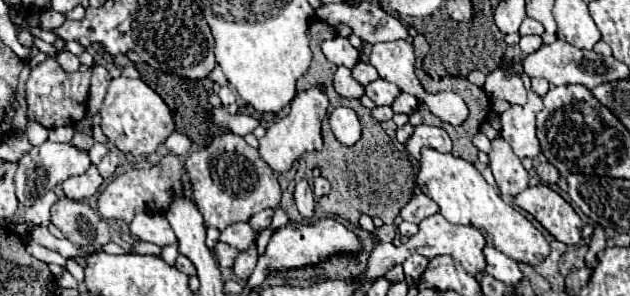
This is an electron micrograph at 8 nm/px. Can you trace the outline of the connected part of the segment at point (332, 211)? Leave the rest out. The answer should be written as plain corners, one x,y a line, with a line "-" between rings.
313,21
311,23
311,51
313,51
313,63
309,67
309,71
297,81
297,91
307,91
311,87
323,87
325,95
329,97
329,107
327,111
331,113
335,107
355,107
355,113
361,121
361,139
347,147
343,143
339,143
333,135
333,131
329,129
329,119
325,117
321,123
321,131
323,131
323,149
312,153
306,153
304,160
309,169
318,167
321,175
325,179
329,179
333,191
325,197
319,199
321,209
327,215
335,215
341,217
349,223
353,223
355,227
359,227
359,215
367,213
371,217
379,217
385,223
393,223
395,217
399,215
401,207
405,207
409,203
409,199
415,193
415,169
409,161
409,157
397,147
397,143
383,131
383,127
379,125
379,121
375,121
371,117
371,111
365,109
357,99
347,99
341,97
333,87
333,78
335,73
335,65
331,61
327,61
327,57
321,51
321,41
323,39
333,39
335,37
335,29
331,25
327,25
325,21

